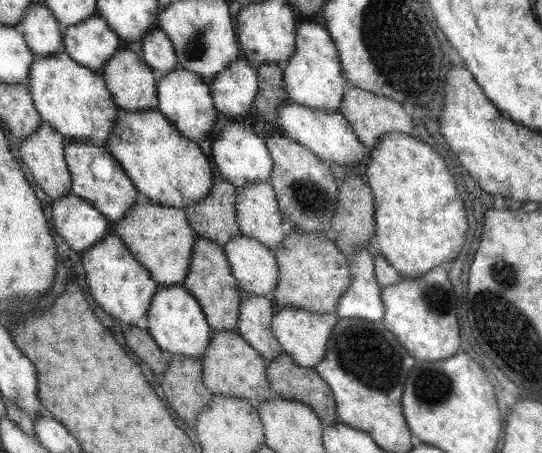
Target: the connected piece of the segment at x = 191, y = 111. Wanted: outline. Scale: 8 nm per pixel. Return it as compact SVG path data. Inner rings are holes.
M176 66L171 73L156 81L156 91L158 101L156 110L162 113L182 136L193 140L210 135L216 111L212 107L213 97L210 97L209 87L198 74Z

